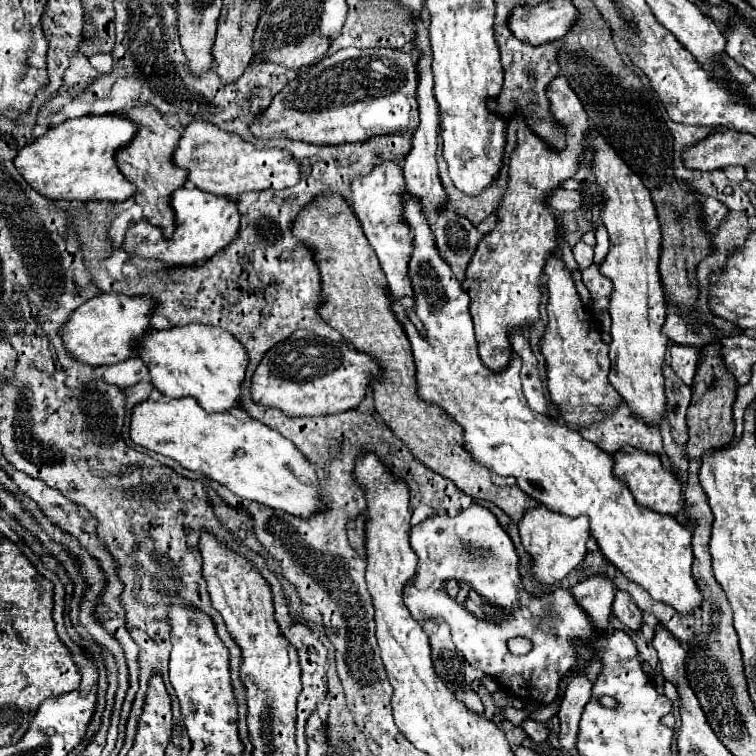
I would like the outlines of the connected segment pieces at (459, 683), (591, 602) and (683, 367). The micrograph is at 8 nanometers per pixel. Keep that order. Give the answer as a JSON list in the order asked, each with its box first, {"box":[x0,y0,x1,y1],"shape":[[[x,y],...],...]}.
[{"box":[430,620,484,712],"shape":[[[440,620],[440,638],[430,638],[430,648],[432,648],[432,660],[438,676],[446,686],[456,694],[460,702],[470,706],[474,712],[484,712],[484,706],[478,698],[478,694],[472,692],[470,684],[476,678],[482,678],[484,674],[476,668],[472,668],[462,654],[458,654],[454,642],[450,640],[450,628],[444,620]]]},{"box":[570,576,614,634],"shape":[[[592,576],[570,588],[570,594],[574,596],[576,604],[582,606],[582,610],[588,614],[592,626],[598,632],[606,634],[614,602],[614,584],[606,576]]]},{"box":[670,344,700,386],"shape":[[[674,344],[670,350],[670,366],[674,374],[688,386],[694,384],[694,376],[698,372],[700,362],[700,350],[694,346],[680,346]]]}]

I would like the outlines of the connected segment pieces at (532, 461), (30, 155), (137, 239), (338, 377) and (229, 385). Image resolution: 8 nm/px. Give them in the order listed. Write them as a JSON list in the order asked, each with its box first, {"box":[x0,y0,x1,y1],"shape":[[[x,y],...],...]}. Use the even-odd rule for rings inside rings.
[{"box":[392,194,702,614],"shape":[[[404,194],[404,206],[406,220],[414,232],[414,252],[408,270],[414,298],[392,300],[392,308],[412,344],[422,400],[442,408],[448,418],[462,426],[462,446],[478,464],[500,476],[514,476],[528,496],[550,510],[566,516],[588,514],[592,538],[608,562],[642,586],[654,600],[674,606],[680,614],[690,614],[702,604],[702,594],[692,578],[690,528],[682,526],[674,516],[640,506],[628,486],[614,476],[614,458],[582,438],[576,428],[530,410],[520,384],[522,360],[516,354],[502,374],[494,374],[482,366],[468,312],[468,294],[452,278],[450,266],[438,256],[422,206],[410,194]],[[406,308],[416,310],[424,322],[426,338],[406,318]]]},{"box":[14,114,138,202],"shape":[[[104,114],[104,116],[82,116],[66,120],[58,126],[52,126],[44,136],[26,144],[14,164],[20,174],[50,200],[106,200],[106,202],[124,202],[136,194],[134,184],[118,170],[116,152],[122,150],[138,132],[138,124],[122,114]]]},{"box":[122,188,240,266],"shape":[[[180,188],[172,194],[172,208],[176,212],[176,232],[170,240],[162,238],[162,232],[154,226],[150,226],[146,220],[136,222],[134,226],[128,228],[126,238],[122,248],[130,258],[140,256],[140,258],[154,258],[162,260],[168,266],[192,266],[210,260],[216,252],[226,248],[238,228],[240,228],[240,212],[234,200],[226,196],[214,196],[206,194],[198,188]]]},{"box":[252,330,378,416],"shape":[[[298,330],[286,342],[266,352],[252,376],[252,398],[254,402],[280,408],[288,416],[338,414],[356,408],[364,400],[366,388],[378,372],[378,362],[348,342],[330,342],[308,330]]]},{"box":[138,324,248,414],"shape":[[[202,324],[152,330],[140,340],[138,356],[146,358],[150,380],[164,396],[192,396],[210,414],[240,408],[240,386],[246,376],[248,354],[230,332]]]}]

